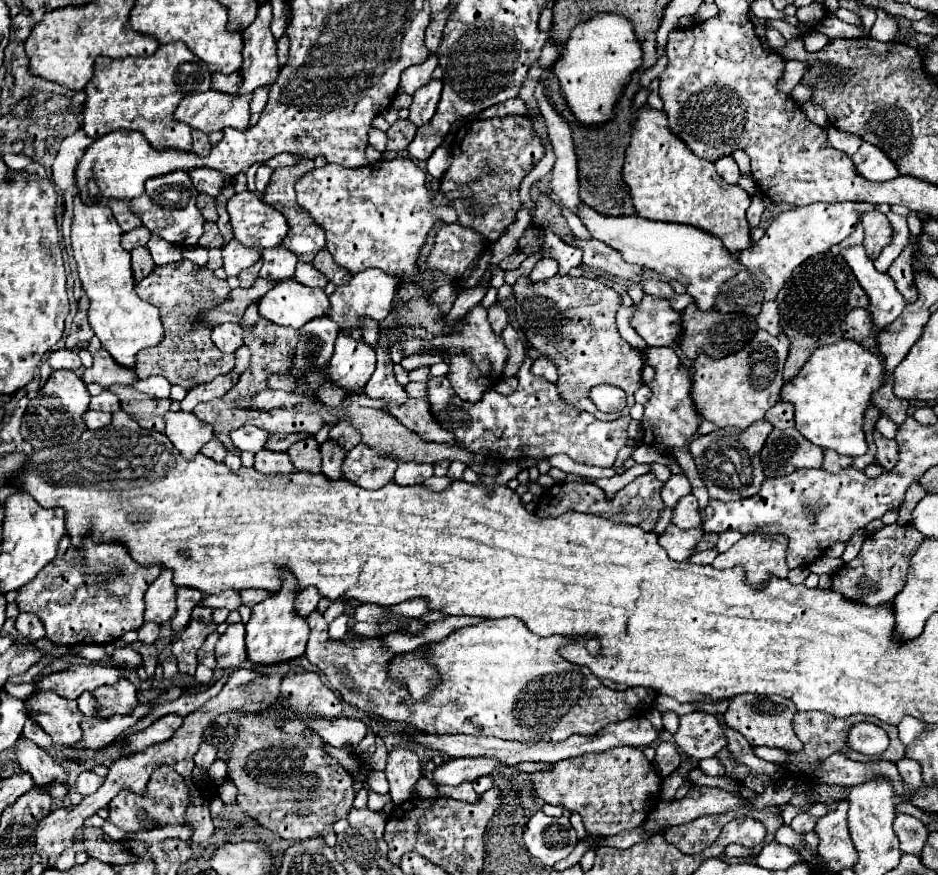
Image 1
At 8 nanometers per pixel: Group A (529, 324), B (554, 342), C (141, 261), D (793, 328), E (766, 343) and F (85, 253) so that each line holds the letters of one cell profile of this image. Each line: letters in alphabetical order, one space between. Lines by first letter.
A B
C
D
E
F

